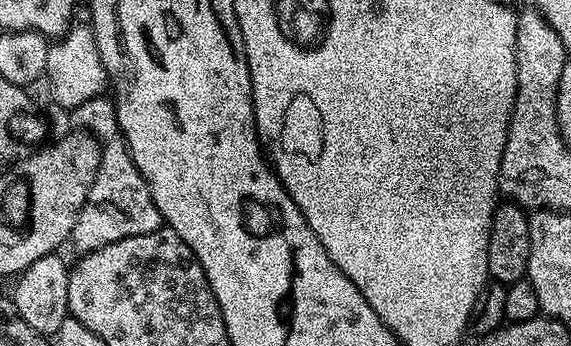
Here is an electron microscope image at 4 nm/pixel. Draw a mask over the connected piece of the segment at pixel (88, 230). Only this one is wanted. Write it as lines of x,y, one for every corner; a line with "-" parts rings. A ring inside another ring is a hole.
105,140
102,145
100,162
94,183
86,195
86,203
74,223
74,231
70,245
77,249
77,254
92,253
95,249
106,247
110,243
118,243
118,239
130,239
134,235
146,235
150,231
161,228
162,218
154,199
150,195
147,183
142,179
128,146
123,140

